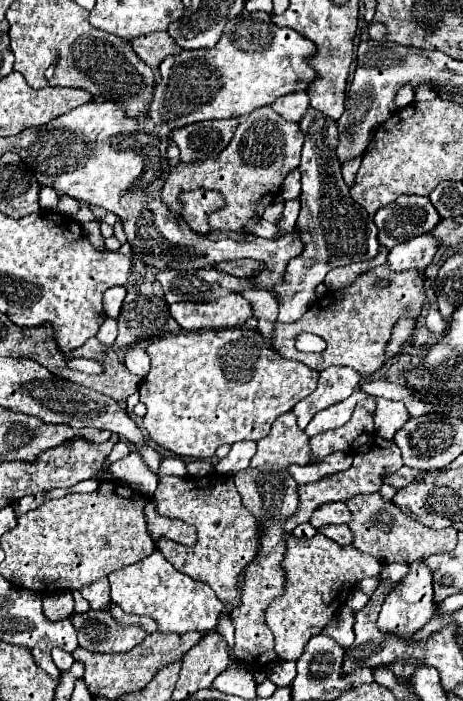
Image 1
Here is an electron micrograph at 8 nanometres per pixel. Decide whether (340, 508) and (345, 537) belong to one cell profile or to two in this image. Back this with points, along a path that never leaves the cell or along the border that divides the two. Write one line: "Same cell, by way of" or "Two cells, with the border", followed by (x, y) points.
Two cells, with the border (317, 530), (319, 528), (322, 528), (323, 526), (331, 524), (348, 524)

